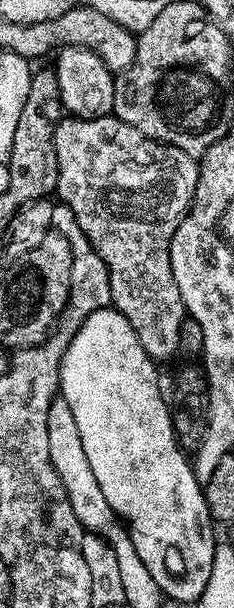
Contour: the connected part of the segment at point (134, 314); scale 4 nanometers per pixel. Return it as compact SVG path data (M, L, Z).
M113 114L102 116L101 118L89 118L88 120L80 116L64 115L57 126L55 149L57 150L57 170L59 171L59 177L57 178L58 199L62 203L67 204L69 210L73 210L73 215L77 218L77 226L81 226L81 230L85 230L85 238L89 238L89 242L95 247L97 254L105 262L109 272L111 304L125 317L129 322L129 326L133 326L133 330L137 334L145 354L149 354L152 360L156 362L169 359L179 348L179 327L182 326L183 320L185 321L181 294L179 293L177 282L173 278L171 243L173 242L173 234L177 230L177 226L181 226L181 222L187 217L187 212L191 209L191 199L195 197L197 182L199 181L199 160L194 156L190 156L185 150L177 150L168 144L161 144L157 140L150 140L145 134L141 134L141 130L121 122Z

